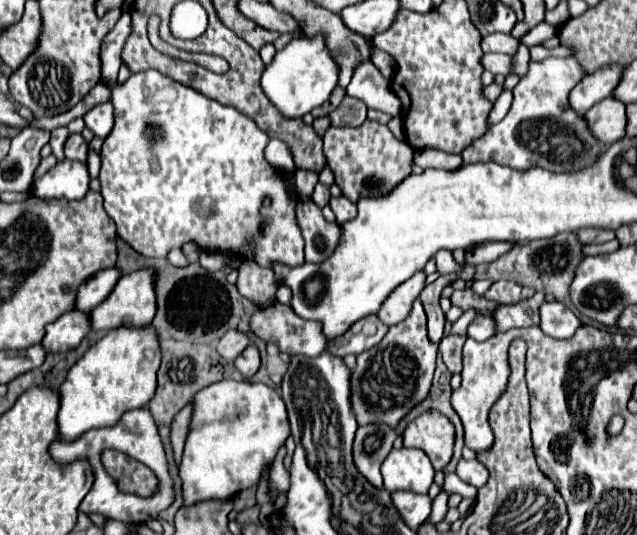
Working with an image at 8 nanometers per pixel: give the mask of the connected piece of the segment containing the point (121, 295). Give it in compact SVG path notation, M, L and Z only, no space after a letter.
M138 269L122 275L112 293L100 303L100 307L90 311L90 321L94 331L116 329L116 327L146 327L156 315L156 269Z

